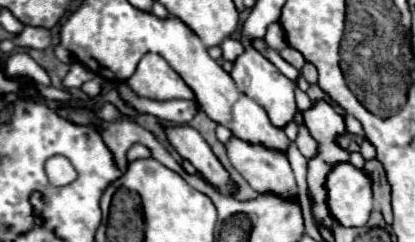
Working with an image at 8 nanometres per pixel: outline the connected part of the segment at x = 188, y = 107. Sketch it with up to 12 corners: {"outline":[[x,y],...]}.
{"outline":[[127,84],[119,92],[133,108],[189,124],[199,112],[195,100],[169,102],[139,98]]}

